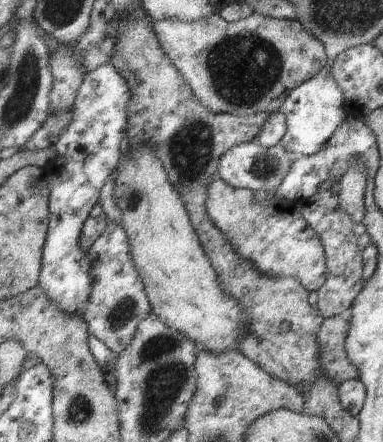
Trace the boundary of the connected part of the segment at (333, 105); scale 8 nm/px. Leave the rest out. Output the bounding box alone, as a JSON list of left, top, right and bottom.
[278,64,345,158]

